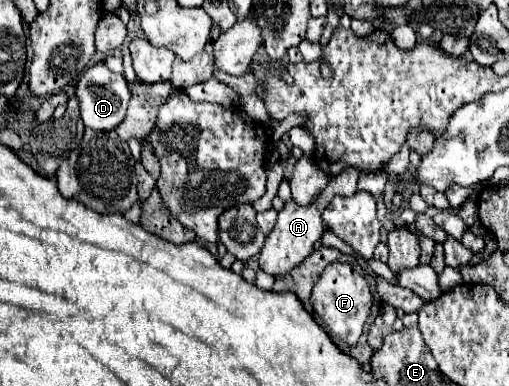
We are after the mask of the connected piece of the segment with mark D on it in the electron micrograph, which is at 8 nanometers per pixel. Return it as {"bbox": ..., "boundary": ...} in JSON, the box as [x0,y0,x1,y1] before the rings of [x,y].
{"bbox":[76,61,130,131],"boundary":[[[98,61],[96,65],[88,67],[82,73],[80,81],[76,83],[76,97],[80,103],[80,115],[86,127],[96,131],[112,131],[124,121],[128,101],[130,101],[130,87],[124,75],[110,71],[104,61]]]}

